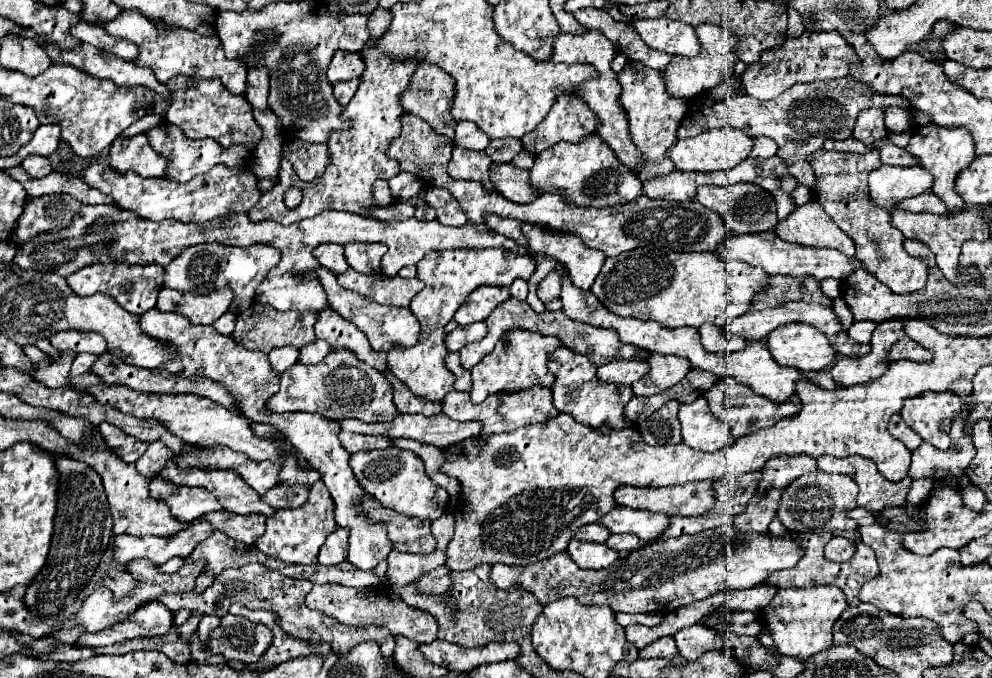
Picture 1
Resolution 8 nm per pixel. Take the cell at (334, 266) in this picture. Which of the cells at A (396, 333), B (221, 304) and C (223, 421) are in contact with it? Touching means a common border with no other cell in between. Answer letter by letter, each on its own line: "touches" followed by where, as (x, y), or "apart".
A: touches (329, 271)
B: apart
C: apart

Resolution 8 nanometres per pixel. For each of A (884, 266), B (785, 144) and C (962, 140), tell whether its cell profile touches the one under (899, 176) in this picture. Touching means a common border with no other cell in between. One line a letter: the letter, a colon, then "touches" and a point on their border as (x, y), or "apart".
A: touches (869, 192)
B: apart
C: touches (928, 172)

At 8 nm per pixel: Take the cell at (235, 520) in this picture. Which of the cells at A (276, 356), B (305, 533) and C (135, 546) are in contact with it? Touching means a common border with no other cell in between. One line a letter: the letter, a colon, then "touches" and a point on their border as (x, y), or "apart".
A: apart
B: touches (262, 533)
C: touches (210, 522)

